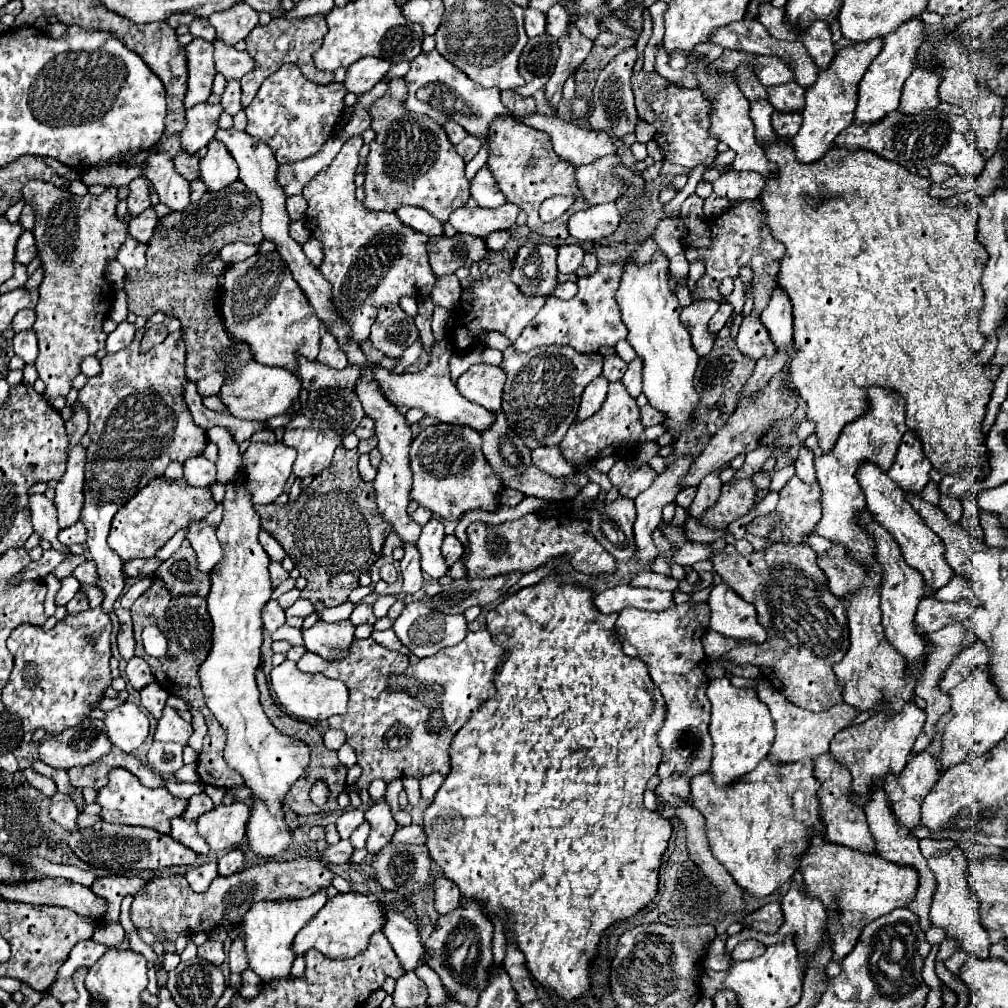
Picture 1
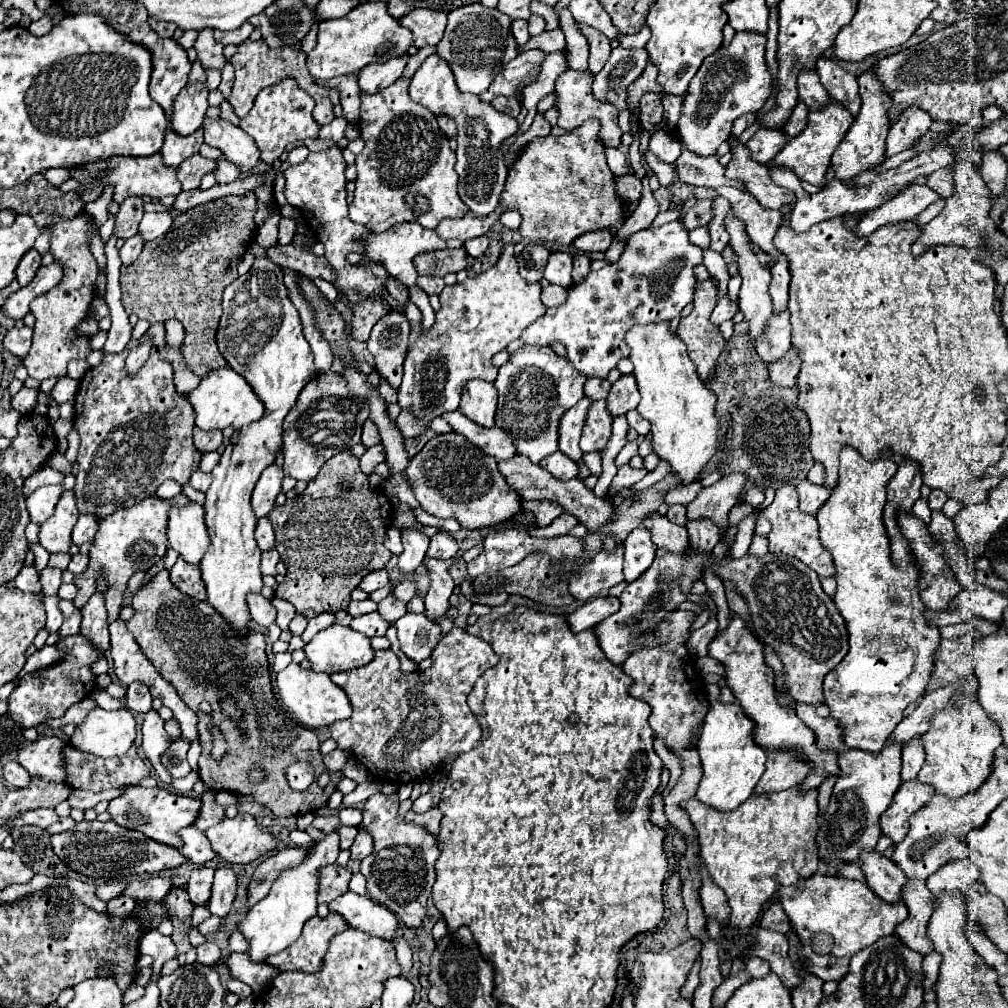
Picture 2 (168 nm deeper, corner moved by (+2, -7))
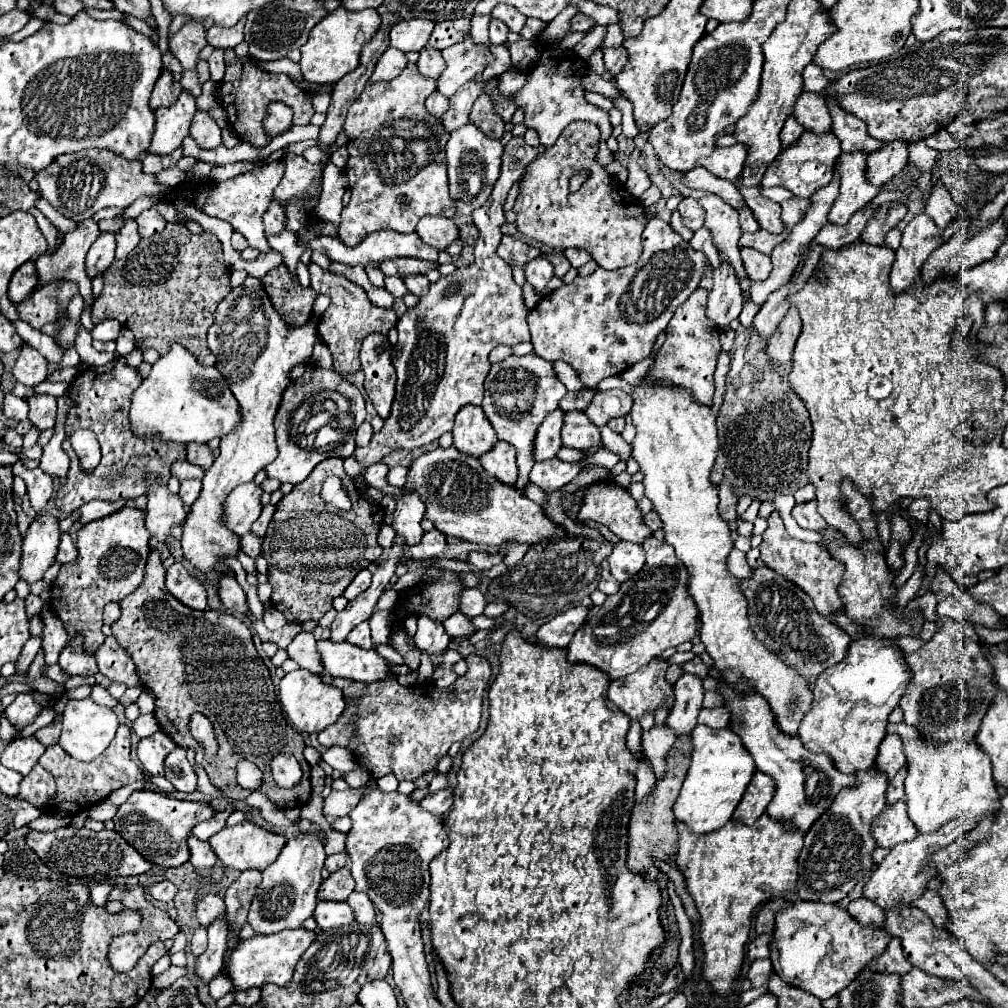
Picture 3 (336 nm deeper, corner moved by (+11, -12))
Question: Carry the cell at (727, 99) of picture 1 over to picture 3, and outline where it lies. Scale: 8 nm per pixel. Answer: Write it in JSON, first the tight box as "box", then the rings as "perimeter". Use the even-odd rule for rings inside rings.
{"box":[735,180,785,234],"perimeter":[[[741,180],[735,182],[741,190],[741,196],[745,198],[745,204],[751,208],[755,220],[759,226],[771,234],[781,234],[785,230],[785,224],[781,220],[781,206],[777,202],[771,202],[769,198],[761,196],[759,188],[741,188]]]}

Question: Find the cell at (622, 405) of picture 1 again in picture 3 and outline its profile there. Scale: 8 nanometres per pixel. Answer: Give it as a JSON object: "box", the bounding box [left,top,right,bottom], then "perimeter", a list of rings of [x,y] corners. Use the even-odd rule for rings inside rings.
{"box":[561,412,601,450],"perimeter":[[[565,412],[563,428],[561,428],[561,442],[567,448],[587,450],[601,442],[599,428],[595,428],[593,422],[589,422],[589,418],[585,418],[583,412]]]}

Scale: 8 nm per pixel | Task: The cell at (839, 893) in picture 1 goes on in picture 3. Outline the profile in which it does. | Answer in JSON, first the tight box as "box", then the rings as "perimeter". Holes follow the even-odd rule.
{"box":[771,902,891,1000],"perimeter":[[[801,902],[793,904],[791,908],[777,912],[775,920],[775,932],[771,940],[771,960],[773,968],[779,966],[779,978],[795,988],[801,988],[819,1000],[827,1000],[831,996],[837,996],[845,986],[849,986],[857,974],[881,952],[887,948],[891,936],[885,930],[875,930],[861,926],[853,920],[853,916],[847,910],[841,910],[837,904],[819,904],[819,902]]]}

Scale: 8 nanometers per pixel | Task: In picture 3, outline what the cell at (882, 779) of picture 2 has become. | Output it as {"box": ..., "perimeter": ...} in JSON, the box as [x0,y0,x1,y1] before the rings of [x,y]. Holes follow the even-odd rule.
{"box":[797,770,887,904],"perimeter":[[[863,770],[857,774],[855,790],[841,790],[835,798],[825,818],[805,834],[805,846],[797,858],[799,878],[797,878],[797,896],[799,900],[817,900],[835,904],[843,900],[873,868],[871,852],[877,848],[871,832],[871,822],[885,810],[887,800],[887,782],[881,774]]]}

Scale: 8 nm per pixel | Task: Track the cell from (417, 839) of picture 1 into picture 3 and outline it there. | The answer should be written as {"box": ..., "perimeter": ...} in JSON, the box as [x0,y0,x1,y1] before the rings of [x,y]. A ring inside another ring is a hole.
{"box":[421,788,455,814],"perimeter":[[[443,788],[435,794],[427,794],[421,800],[421,806],[425,806],[425,810],[429,810],[433,814],[445,814],[453,804],[453,790],[455,788]]]}

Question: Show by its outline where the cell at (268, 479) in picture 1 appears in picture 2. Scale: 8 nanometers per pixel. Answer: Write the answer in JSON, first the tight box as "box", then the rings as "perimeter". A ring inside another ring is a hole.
{"box":[252,463,284,517],"perimeter":[[[272,463],[262,471],[252,493],[252,509],[256,517],[266,517],[268,511],[274,507],[276,495],[282,489],[282,479],[284,479],[284,471],[276,463]]]}

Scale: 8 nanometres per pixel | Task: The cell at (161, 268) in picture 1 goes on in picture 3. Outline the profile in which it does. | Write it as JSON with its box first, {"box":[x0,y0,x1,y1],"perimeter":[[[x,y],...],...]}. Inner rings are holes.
{"box":[91,222,231,366],"perimeter":[[[167,222],[165,230],[151,236],[141,238],[137,248],[121,260],[115,260],[109,270],[103,274],[103,294],[95,300],[91,318],[93,324],[99,324],[107,318],[119,320],[123,328],[129,328],[135,334],[135,342],[139,348],[155,348],[159,354],[169,352],[173,342],[181,342],[185,348],[193,350],[197,360],[203,366],[213,366],[217,356],[207,346],[207,330],[215,322],[217,304],[227,298],[231,292],[229,284],[229,268],[223,262],[221,242],[213,234],[193,236],[185,226]]]}

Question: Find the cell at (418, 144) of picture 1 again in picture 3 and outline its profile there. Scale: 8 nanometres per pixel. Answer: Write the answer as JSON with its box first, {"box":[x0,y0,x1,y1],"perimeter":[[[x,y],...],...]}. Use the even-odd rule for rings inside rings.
{"box":[339,64,455,248],"perimeter":[[[407,64],[407,68],[389,82],[367,84],[361,96],[349,106],[347,120],[343,124],[345,134],[349,136],[347,150],[347,178],[351,200],[341,212],[339,222],[339,238],[345,246],[353,248],[361,244],[361,240],[381,228],[393,228],[397,232],[413,232],[417,222],[423,216],[437,214],[445,218],[455,216],[455,202],[449,196],[447,184],[447,162],[445,162],[445,144],[449,140],[449,132],[441,124],[439,118],[431,116],[425,110],[425,98],[437,88],[433,78],[425,78],[419,74],[415,64]]]}

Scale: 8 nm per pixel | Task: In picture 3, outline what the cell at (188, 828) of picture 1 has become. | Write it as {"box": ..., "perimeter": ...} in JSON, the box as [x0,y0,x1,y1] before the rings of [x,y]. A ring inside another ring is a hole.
{"box":[189,836,217,868],"perimeter":[[[195,836],[189,838],[189,850],[191,850],[191,864],[195,868],[213,868],[217,864],[217,856],[209,842],[203,842]]]}

